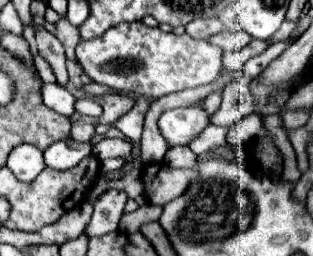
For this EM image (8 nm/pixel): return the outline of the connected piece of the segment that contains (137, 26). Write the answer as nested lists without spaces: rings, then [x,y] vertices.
[[[142,22],[118,24],[96,40],[80,40],[80,44],[76,46],[76,60],[94,82],[124,92],[136,92],[142,96],[142,100],[138,100],[136,106],[128,114],[118,118],[114,124],[99,124],[95,127],[95,133],[104,136],[111,127],[117,128],[136,143],[132,148],[132,162],[125,163],[116,171],[101,173],[107,180],[120,177],[134,166],[141,167],[140,142],[143,123],[152,100],[158,100],[160,96],[172,92],[180,92],[184,88],[210,84],[218,78],[222,70],[222,50],[218,46],[212,46],[208,40],[196,40],[188,34],[166,34],[160,28],[148,28]]]

